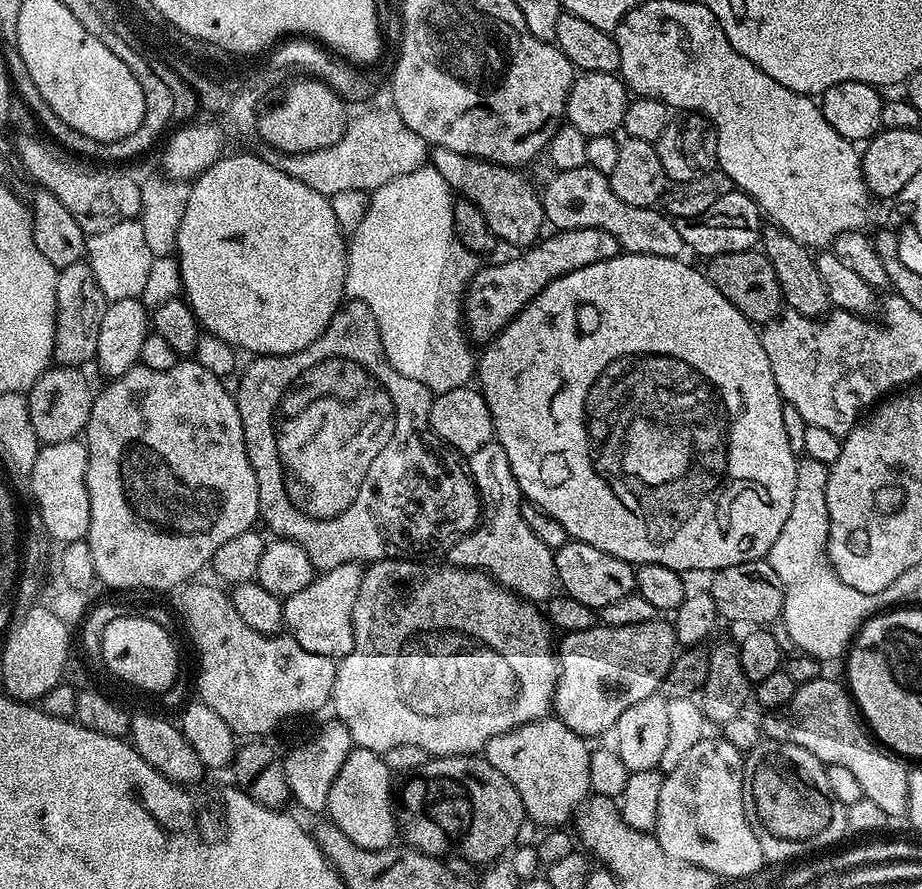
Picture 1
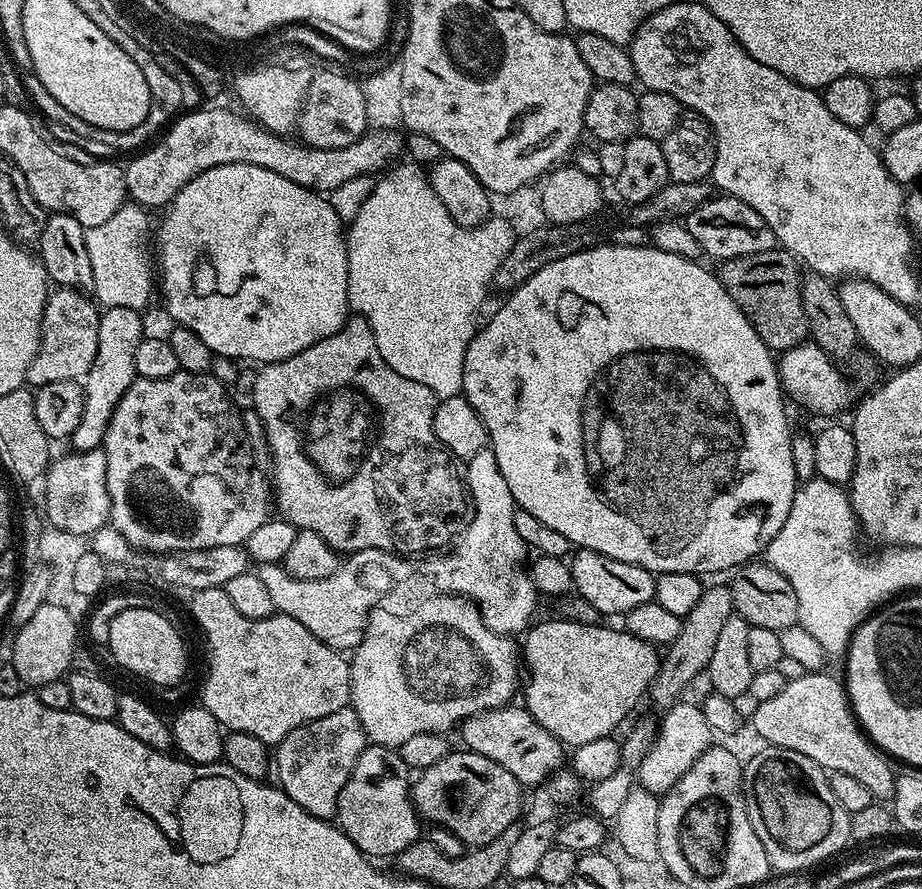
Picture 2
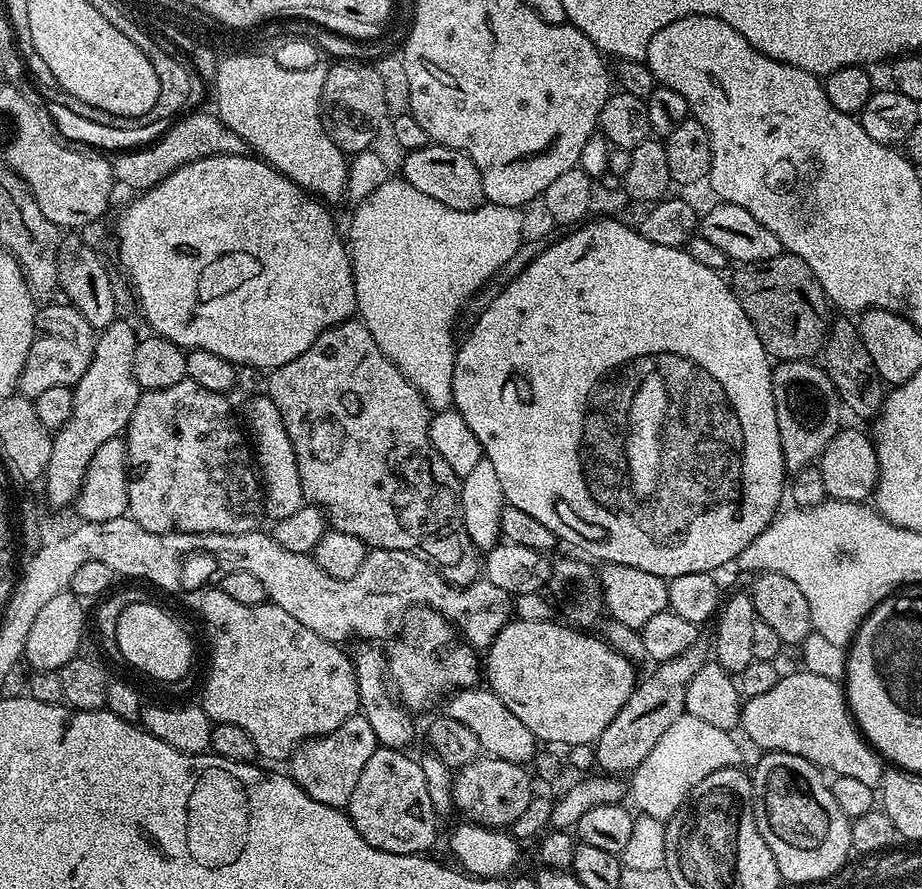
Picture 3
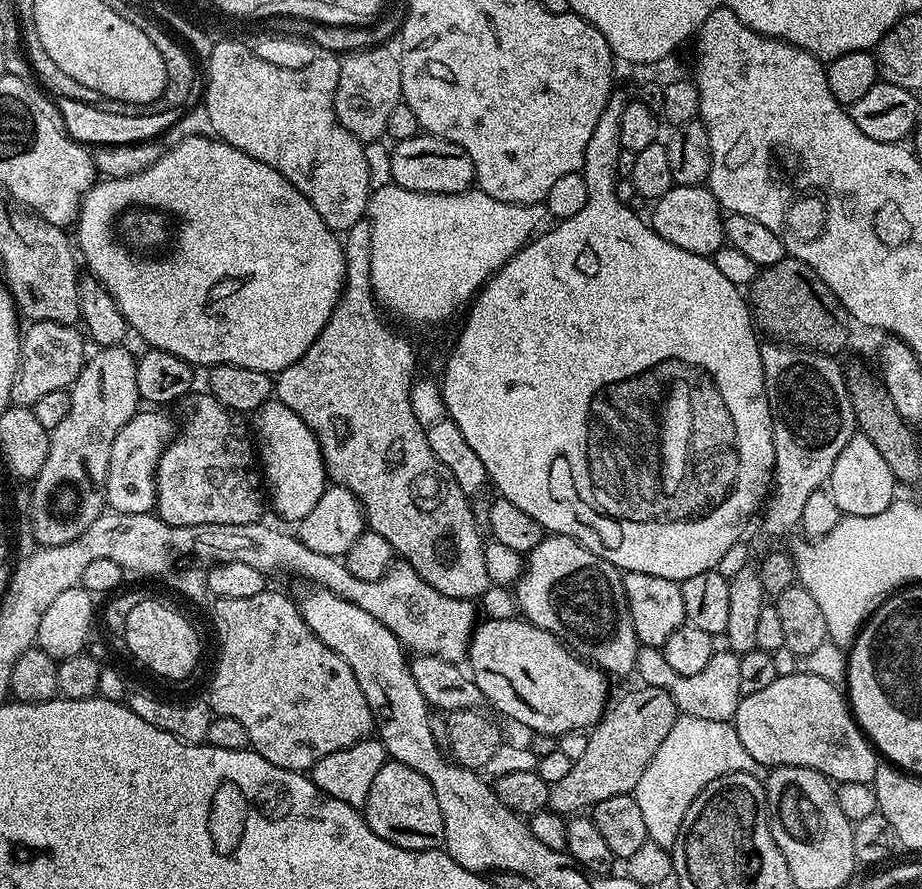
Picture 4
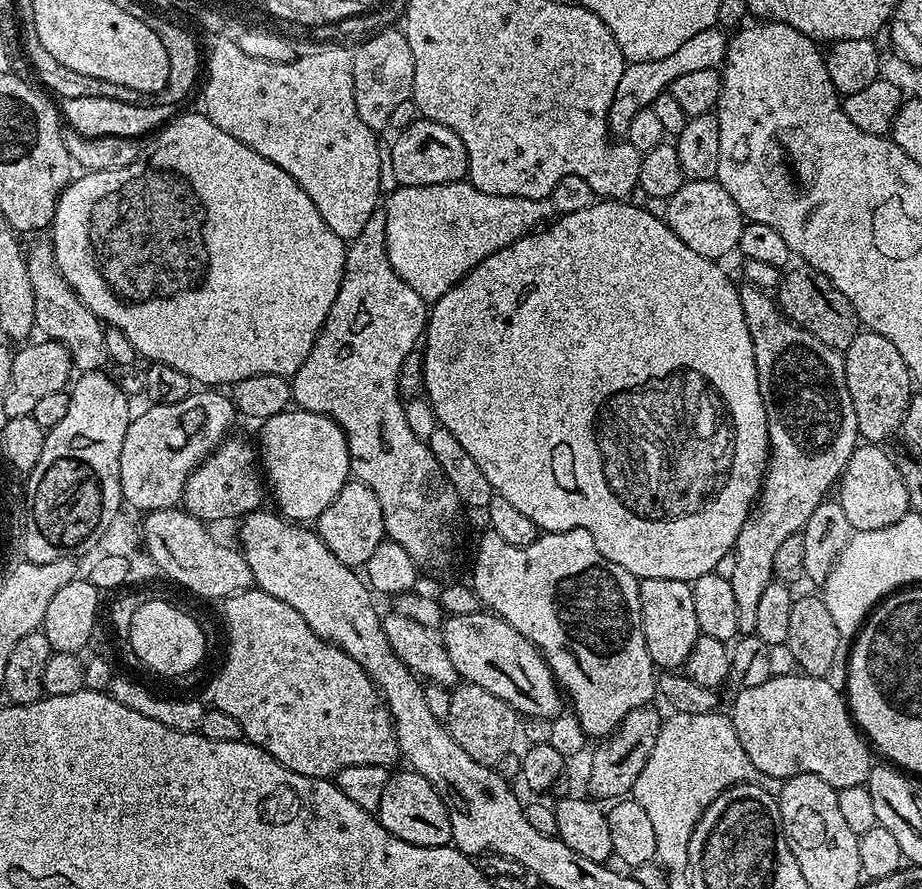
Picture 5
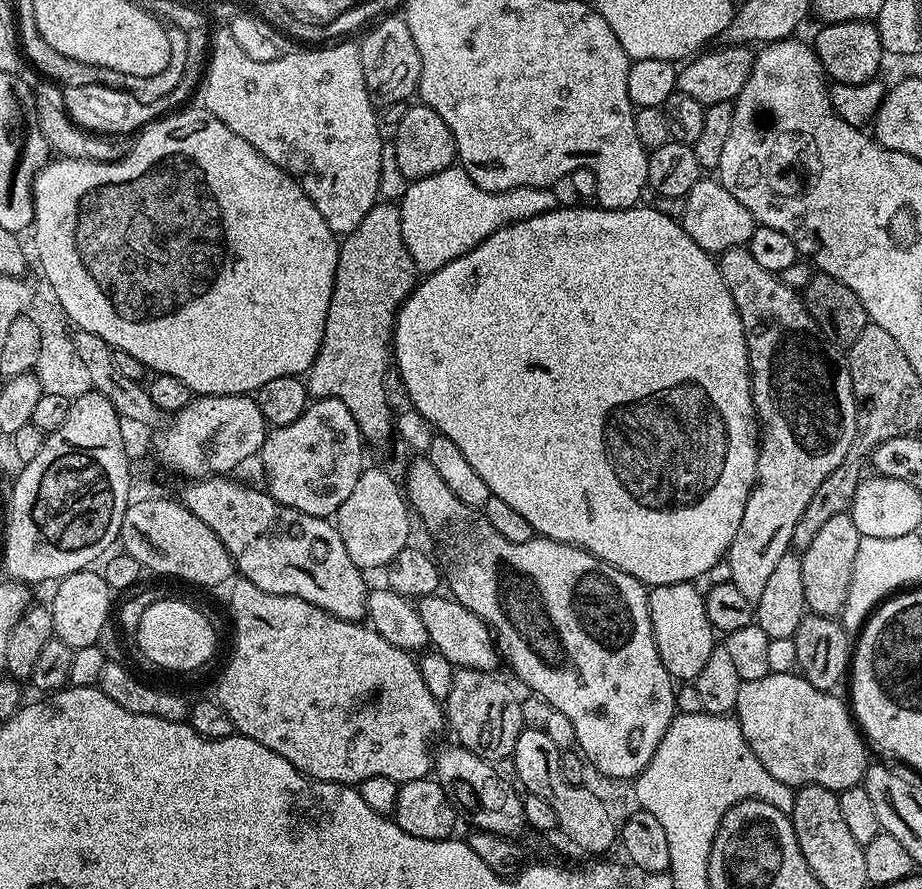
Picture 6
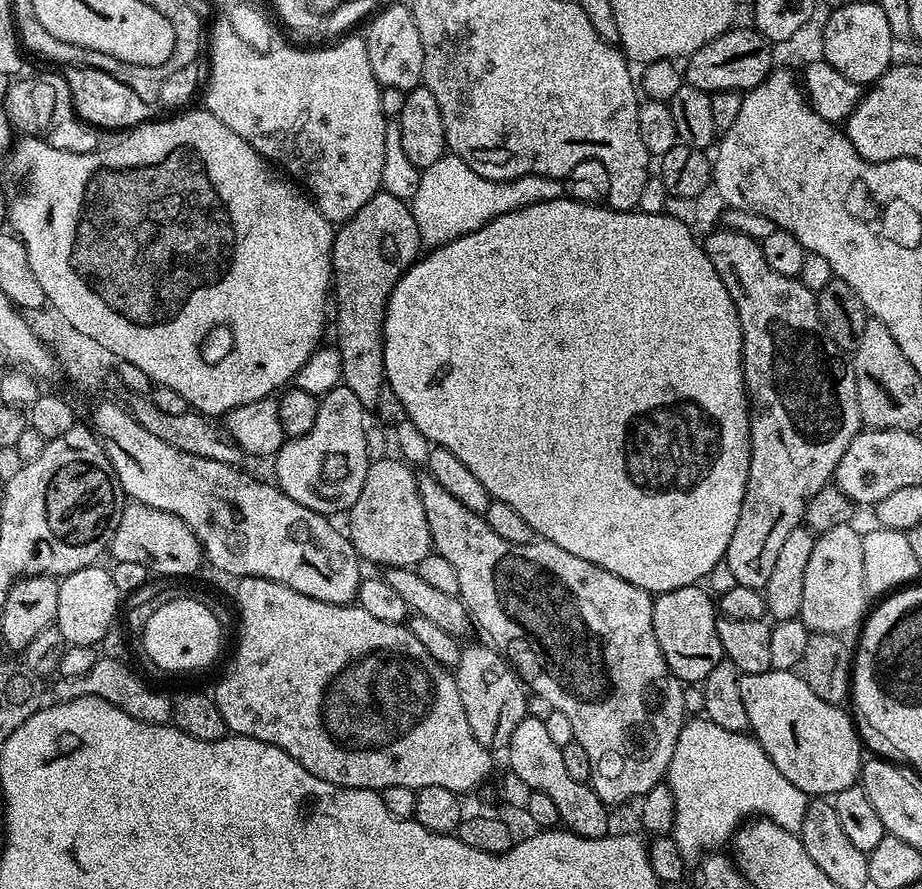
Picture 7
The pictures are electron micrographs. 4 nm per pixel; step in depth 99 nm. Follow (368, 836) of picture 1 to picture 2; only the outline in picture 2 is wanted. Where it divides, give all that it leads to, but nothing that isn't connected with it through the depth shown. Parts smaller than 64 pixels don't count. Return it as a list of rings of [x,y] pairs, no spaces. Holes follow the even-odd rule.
[[[373,743],[364,747],[358,762],[354,762],[354,770],[346,786],[342,786],[334,820],[346,838],[350,838],[350,842],[354,842],[354,846],[358,846],[358,850],[369,858],[396,858],[421,839],[422,820],[412,805],[410,770],[406,762],[402,762],[397,749]]]

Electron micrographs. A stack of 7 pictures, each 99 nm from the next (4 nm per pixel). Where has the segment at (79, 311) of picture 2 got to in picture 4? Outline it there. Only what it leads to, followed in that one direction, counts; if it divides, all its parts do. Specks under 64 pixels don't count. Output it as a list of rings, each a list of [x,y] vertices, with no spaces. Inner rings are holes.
[[[34,320],[27,326],[29,328],[25,327],[20,337],[20,361],[16,371],[16,380],[12,384],[12,404],[21,408],[31,408],[34,402],[38,402],[38,398],[51,394],[53,390],[71,389],[72,383],[84,369],[86,359],[86,351],[84,352],[86,340],[79,327],[49,320]]]

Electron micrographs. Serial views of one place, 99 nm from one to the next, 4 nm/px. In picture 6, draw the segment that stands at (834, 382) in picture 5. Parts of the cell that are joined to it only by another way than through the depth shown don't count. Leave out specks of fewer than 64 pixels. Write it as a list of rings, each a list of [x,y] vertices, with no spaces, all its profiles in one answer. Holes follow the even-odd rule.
[[[747,247],[728,248],[724,252],[719,253],[718,263],[720,265],[720,273],[722,274],[722,282],[726,282],[726,290],[730,290],[730,294],[734,298],[734,306],[738,306],[738,314],[742,318],[742,330],[746,334],[748,370],[752,373],[752,401],[756,407],[756,418],[760,433],[760,453],[758,454],[758,466],[756,467],[756,484],[753,486],[750,498],[746,502],[746,510],[742,510],[742,523],[738,526],[738,534],[734,534],[734,542],[730,542],[726,557],[730,582],[734,586],[738,586],[738,590],[754,606],[758,602],[758,598],[762,598],[762,589],[766,587],[766,582],[770,578],[772,571],[774,571],[774,565],[778,563],[778,558],[785,556],[792,548],[794,526],[797,525],[799,518],[805,513],[806,506],[809,505],[810,500],[818,491],[818,486],[821,486],[822,482],[829,478],[830,474],[842,462],[842,458],[846,457],[846,452],[849,450],[851,442],[855,439],[857,402],[851,386],[851,374],[845,353],[825,336],[824,331],[816,323],[816,319],[809,314],[808,305],[804,303],[803,295],[797,289],[786,286],[786,282],[782,282],[777,273],[770,270],[762,270],[762,266],[758,266],[758,262],[754,262],[754,258],[748,253]]]

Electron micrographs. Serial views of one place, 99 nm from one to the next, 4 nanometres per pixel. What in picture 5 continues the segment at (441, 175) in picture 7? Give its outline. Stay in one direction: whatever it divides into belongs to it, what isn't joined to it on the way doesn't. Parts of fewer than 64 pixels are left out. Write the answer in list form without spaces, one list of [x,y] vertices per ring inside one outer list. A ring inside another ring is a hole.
[[[467,179],[450,182],[449,184],[439,184],[438,186],[399,186],[393,192],[387,193],[382,204],[382,211],[386,218],[386,254],[390,266],[400,275],[402,282],[410,285],[425,302],[434,302],[438,298],[442,298],[442,294],[446,294],[446,290],[453,288],[471,268],[478,266],[487,256],[510,246],[518,238],[528,235],[529,232],[537,231],[541,225],[551,221],[554,216],[551,199],[535,200],[534,198],[526,198],[524,195],[499,196],[498,194],[486,194],[474,187]]]

